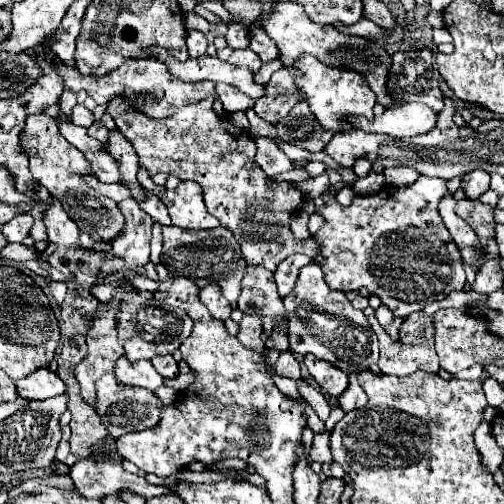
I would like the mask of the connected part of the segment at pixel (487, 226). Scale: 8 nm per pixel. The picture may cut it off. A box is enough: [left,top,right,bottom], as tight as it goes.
[455,199,495,241]

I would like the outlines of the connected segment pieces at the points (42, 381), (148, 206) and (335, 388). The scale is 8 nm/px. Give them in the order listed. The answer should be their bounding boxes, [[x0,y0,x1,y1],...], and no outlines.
[[15,367,65,399],[139,191,171,225],[305,355,349,397]]

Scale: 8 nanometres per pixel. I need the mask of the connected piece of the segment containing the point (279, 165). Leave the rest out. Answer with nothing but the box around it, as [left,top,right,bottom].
[253,137,293,177]

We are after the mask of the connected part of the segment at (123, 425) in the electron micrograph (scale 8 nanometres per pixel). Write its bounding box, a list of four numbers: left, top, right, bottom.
[97,375,165,439]

